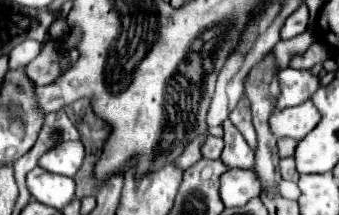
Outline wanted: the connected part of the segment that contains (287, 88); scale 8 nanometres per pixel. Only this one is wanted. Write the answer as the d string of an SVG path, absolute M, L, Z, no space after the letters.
M284 68L280 70L280 86L282 94L278 98L278 108L288 108L294 104L306 102L320 86L320 78L314 76L310 70L294 70Z

